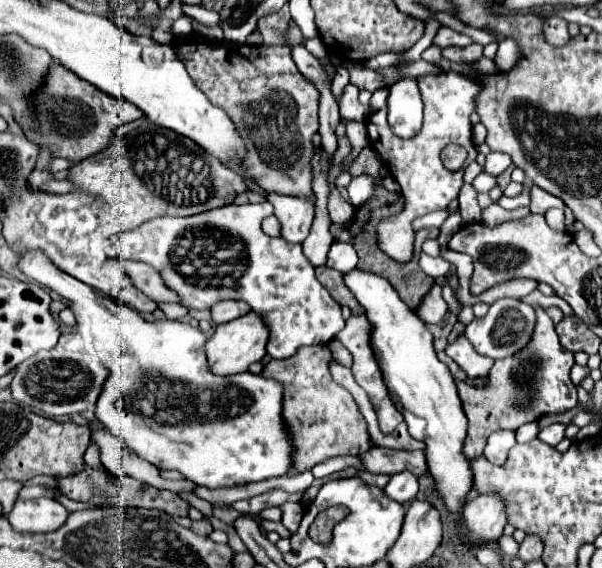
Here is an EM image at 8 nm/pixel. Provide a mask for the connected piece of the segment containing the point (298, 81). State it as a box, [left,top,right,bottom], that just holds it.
[173,34,319,202]

